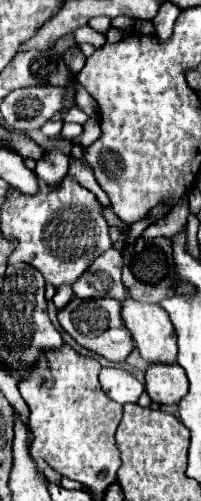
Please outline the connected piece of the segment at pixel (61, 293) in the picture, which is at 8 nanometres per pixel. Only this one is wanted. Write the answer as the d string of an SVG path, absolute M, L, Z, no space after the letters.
M61 284L61 286L57 288L55 296L53 296L53 302L55 302L57 308L63 308L71 298L73 298L73 290L71 290L71 286L69 286L69 284Z

